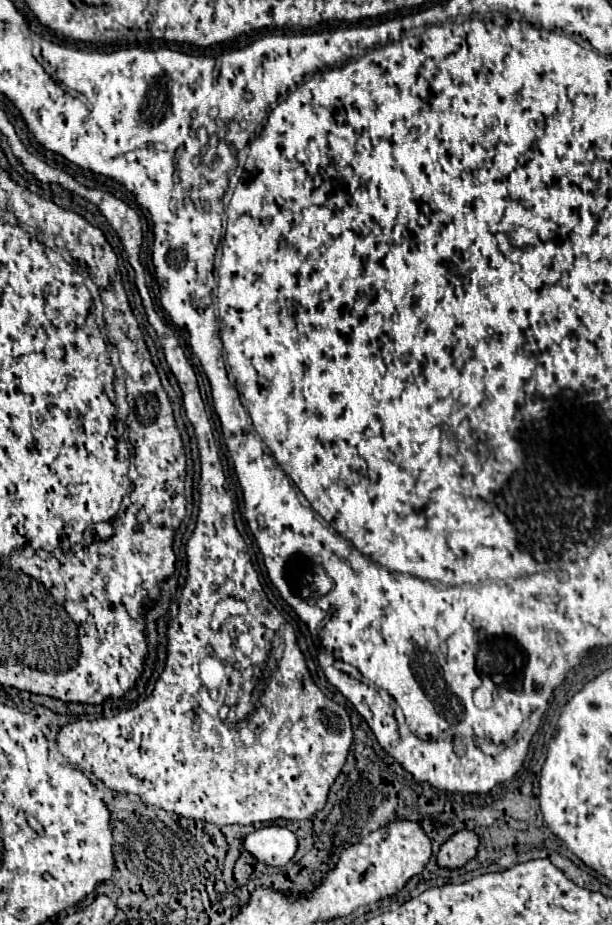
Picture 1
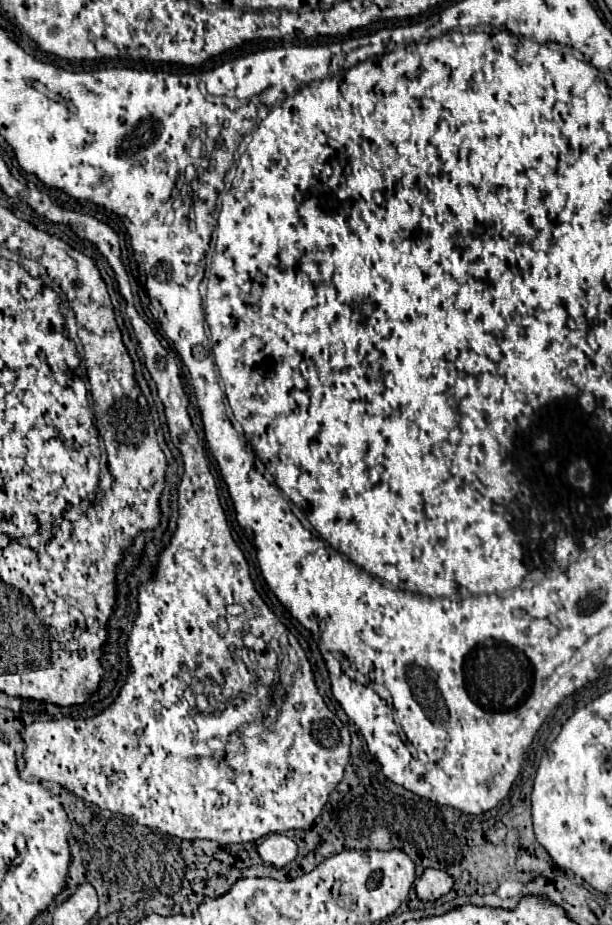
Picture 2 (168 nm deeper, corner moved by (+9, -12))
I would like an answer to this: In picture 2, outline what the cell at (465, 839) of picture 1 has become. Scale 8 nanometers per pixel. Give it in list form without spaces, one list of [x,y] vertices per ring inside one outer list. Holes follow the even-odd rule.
[[[427,868],[423,872],[423,876],[415,882],[415,892],[417,892],[419,900],[433,902],[433,900],[439,900],[441,896],[445,896],[451,890],[451,886],[453,886],[453,880],[447,872]]]

